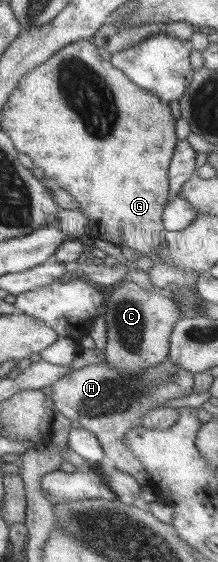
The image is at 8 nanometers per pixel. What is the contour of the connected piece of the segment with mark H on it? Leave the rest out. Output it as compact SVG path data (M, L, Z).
M166 360L141 374L119 374L106 362L92 364L54 382L50 398L56 412L61 412L70 421L77 420L80 426L91 432L103 448L104 455L113 460L119 471L133 476L142 486L149 485L149 476L142 463L125 445L125 436L132 428L141 427L140 418L148 411L171 398L192 394L193 374Z

